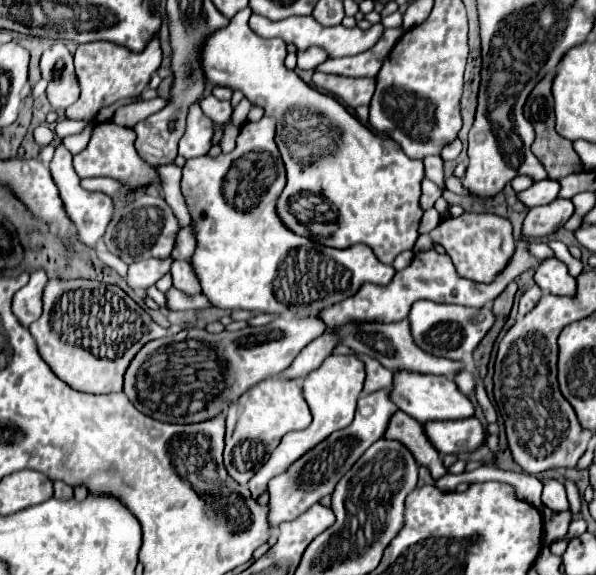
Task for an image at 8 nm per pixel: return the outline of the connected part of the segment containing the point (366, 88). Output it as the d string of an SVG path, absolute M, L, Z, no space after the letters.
M316 71L312 77L312 83L318 89L324 89L338 99L342 99L348 107L356 109L360 105L370 105L376 81L374 79L354 79L354 77L342 77L342 75L328 75Z

